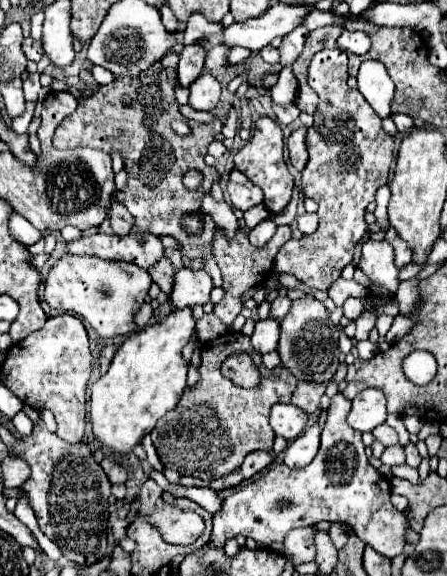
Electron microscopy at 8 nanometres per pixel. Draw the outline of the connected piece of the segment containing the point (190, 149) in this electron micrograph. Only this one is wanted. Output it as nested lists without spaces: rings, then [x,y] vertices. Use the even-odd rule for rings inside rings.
[[[170,51],[166,53],[166,57],[162,57],[162,61],[156,61],[154,65],[150,65],[150,69],[146,69],[146,73],[140,73],[138,77],[118,77],[114,83],[110,85],[100,85],[94,93],[86,93],[82,91],[78,97],[78,109],[68,115],[56,129],[52,145],[56,149],[80,149],[80,147],[90,147],[90,149],[102,149],[106,153],[114,153],[118,151],[124,159],[124,169],[128,175],[126,187],[122,191],[118,191],[118,201],[130,211],[130,215],[134,217],[134,229],[130,233],[154,233],[154,235],[170,235],[176,241],[182,243],[182,259],[184,265],[190,269],[202,269],[212,273],[214,285],[220,287],[220,277],[214,277],[216,267],[214,267],[214,257],[212,257],[212,243],[214,243],[214,233],[216,233],[216,223],[212,221],[210,215],[202,215],[204,221],[204,231],[200,233],[200,237],[192,237],[186,235],[184,229],[180,227],[180,215],[188,213],[188,211],[198,211],[202,207],[202,197],[210,191],[212,183],[220,179],[220,173],[214,167],[208,167],[204,163],[204,155],[208,151],[208,145],[216,139],[216,135],[222,129],[220,119],[214,119],[210,123],[196,123],[186,119],[180,113],[180,105],[174,97],[174,89],[178,85],[178,61],[180,61],[180,53],[178,51]],[[182,119],[184,123],[188,123],[190,133],[188,135],[178,135],[172,129],[172,121]],[[144,167],[152,167],[154,171],[148,173],[146,177],[140,177],[140,169]],[[188,169],[198,169],[204,173],[204,183],[200,185],[198,191],[186,191],[182,185],[182,175]]]

